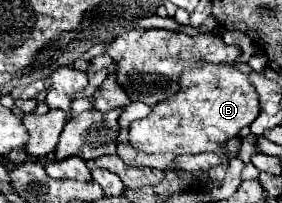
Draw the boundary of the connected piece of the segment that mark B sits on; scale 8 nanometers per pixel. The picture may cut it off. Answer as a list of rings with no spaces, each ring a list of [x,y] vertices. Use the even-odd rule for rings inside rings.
[[[208,64],[204,68],[186,68],[178,78],[180,90],[172,98],[164,98],[158,102],[152,112],[142,118],[134,120],[128,128],[128,142],[136,150],[142,150],[146,154],[158,154],[158,152],[172,152],[172,154],[198,154],[198,152],[218,152],[220,146],[228,140],[238,136],[238,132],[244,126],[250,126],[260,112],[258,106],[258,94],[254,86],[248,82],[248,76],[238,72],[230,64]]]

